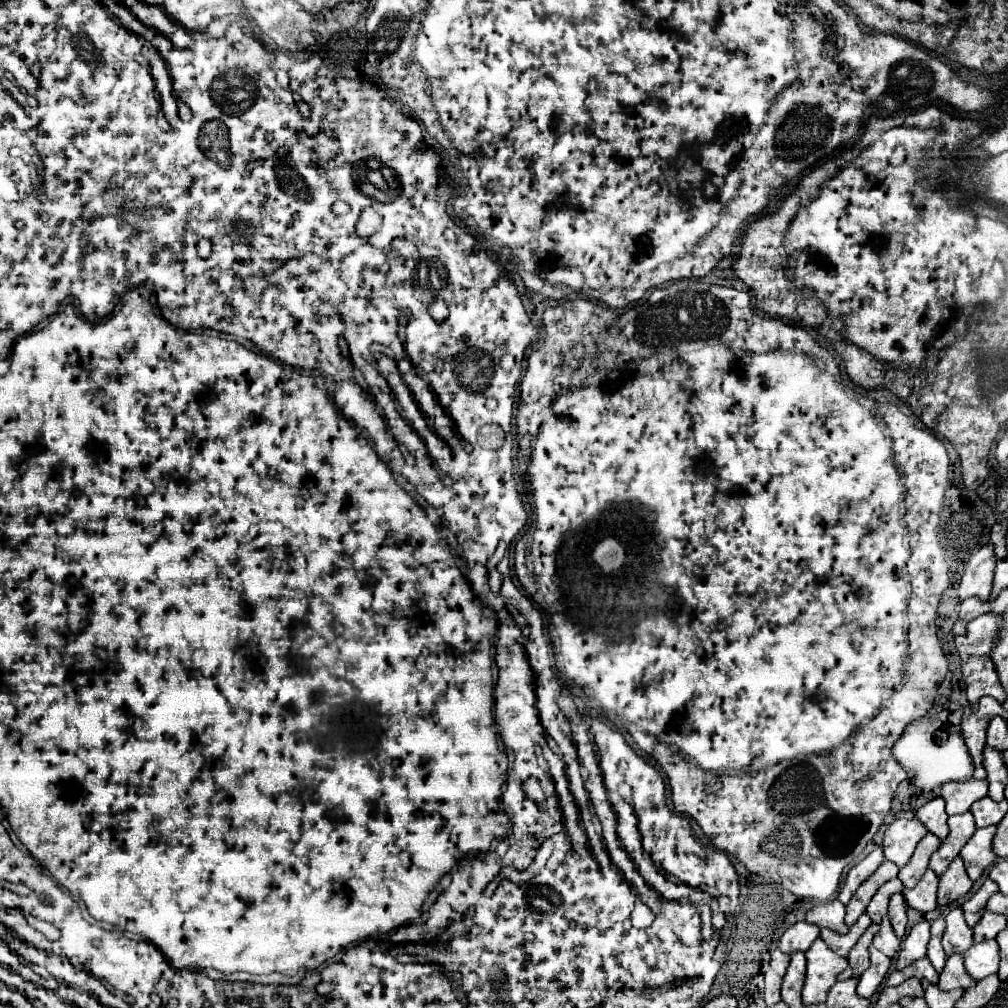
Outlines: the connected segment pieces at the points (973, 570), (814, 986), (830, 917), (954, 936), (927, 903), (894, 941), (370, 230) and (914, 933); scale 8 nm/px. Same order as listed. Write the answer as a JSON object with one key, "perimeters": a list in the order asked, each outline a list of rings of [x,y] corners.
{"perimeters":[[[[985,545],[981,547],[967,565],[967,571],[961,579],[961,585],[957,589],[959,599],[967,599],[967,597],[979,597],[981,601],[989,599],[991,593],[991,585],[993,585],[993,567],[997,563],[997,557],[993,553],[993,545]]],[[[817,939],[807,955],[807,979],[803,987],[805,1005],[823,1003],[827,999],[829,989],[837,983],[837,975],[845,971],[847,959],[833,953],[821,939]]],[[[837,899],[827,901],[827,903],[819,903],[819,905],[815,905],[813,909],[807,911],[807,921],[809,923],[833,929],[837,933],[849,931],[849,927],[843,923],[843,917],[845,917],[845,907]]],[[[959,907],[951,909],[947,919],[947,929],[943,935],[943,949],[947,955],[965,953],[973,945],[973,931],[963,919],[963,911]]],[[[927,869],[923,879],[913,889],[907,889],[903,893],[907,905],[917,909],[917,911],[921,911],[921,913],[933,911],[937,907],[937,897],[935,897],[937,895],[937,887],[939,887],[937,875],[931,869]]],[[[887,917],[881,921],[881,929],[879,929],[879,933],[875,935],[873,945],[875,945],[879,951],[883,951],[887,957],[895,957],[895,955],[897,955],[899,945],[901,945],[901,939],[895,935],[895,931],[893,931],[893,927],[891,927],[891,923],[889,923]]],[[[367,207],[367,209],[361,211],[361,217],[359,217],[355,229],[357,229],[359,237],[371,237],[373,233],[379,233],[381,217],[371,207]]],[[[921,921],[913,925],[913,929],[905,935],[901,951],[897,955],[897,969],[905,969],[913,961],[925,957],[927,943],[929,943],[929,921]]]]}

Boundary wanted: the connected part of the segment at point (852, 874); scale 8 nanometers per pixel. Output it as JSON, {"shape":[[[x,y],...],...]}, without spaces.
{"shape":[[[877,847],[875,851],[871,851],[863,861],[859,861],[859,863],[847,873],[845,885],[843,885],[843,889],[839,891],[839,897],[837,897],[837,899],[839,899],[843,905],[847,905],[849,899],[853,897],[853,893],[857,891],[857,887],[859,887],[867,877],[871,877],[883,861],[885,861],[883,847]]]}

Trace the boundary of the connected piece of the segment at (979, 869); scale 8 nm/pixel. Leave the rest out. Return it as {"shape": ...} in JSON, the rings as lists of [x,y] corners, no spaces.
{"shape":[[[983,827],[977,829],[975,835],[969,839],[969,843],[961,849],[961,859],[965,861],[967,873],[973,881],[977,881],[983,871],[995,863],[997,855],[993,853],[993,837],[995,837],[997,827]]]}

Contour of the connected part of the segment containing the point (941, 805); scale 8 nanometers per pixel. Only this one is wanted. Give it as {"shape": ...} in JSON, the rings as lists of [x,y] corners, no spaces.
{"shape":[[[935,797],[927,805],[923,805],[917,811],[917,819],[939,839],[945,839],[949,833],[947,827],[947,813],[945,813],[945,801],[941,797]]]}

